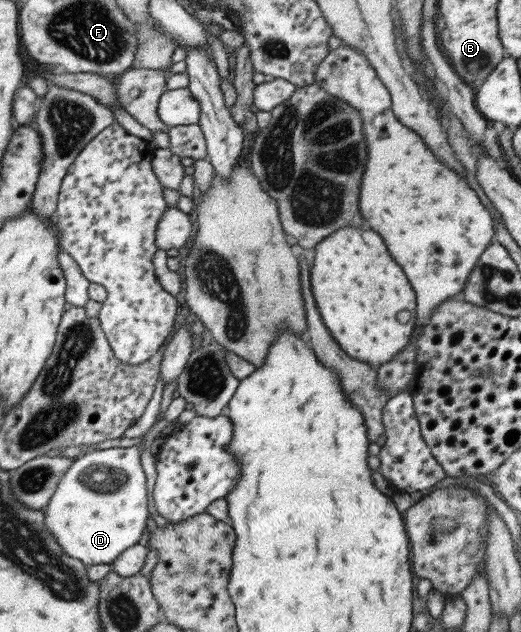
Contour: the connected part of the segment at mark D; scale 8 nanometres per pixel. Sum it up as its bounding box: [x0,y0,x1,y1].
[42,418,177,566]

